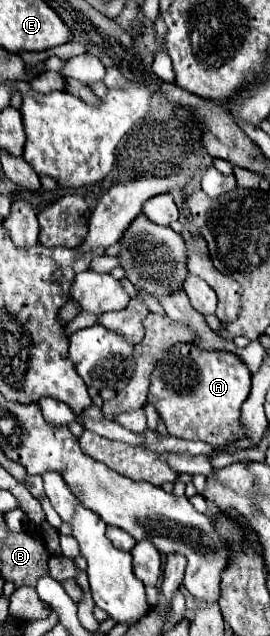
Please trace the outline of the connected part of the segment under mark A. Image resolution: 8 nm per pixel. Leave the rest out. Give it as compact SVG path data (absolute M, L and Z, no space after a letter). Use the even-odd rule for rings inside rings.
M177 343L157 363L147 403L159 411L169 435L205 441L215 449L223 449L245 437L245 429L241 429L241 405L249 389L251 373L233 353L203 351L189 343Z

